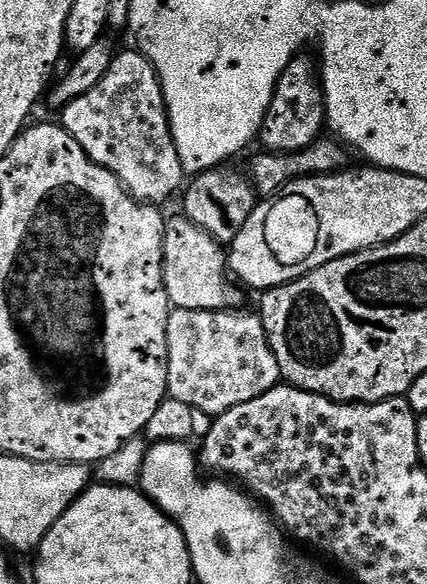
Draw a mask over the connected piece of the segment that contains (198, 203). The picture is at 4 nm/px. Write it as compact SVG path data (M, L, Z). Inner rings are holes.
M231 167L207 169L204 173L192 176L182 194L182 212L185 216L197 227L201 227L201 231L205 231L220 243L229 243L237 239L237 231L245 227L257 204L255 187L250 180L244 174L242 177L237 170L227 168Z

